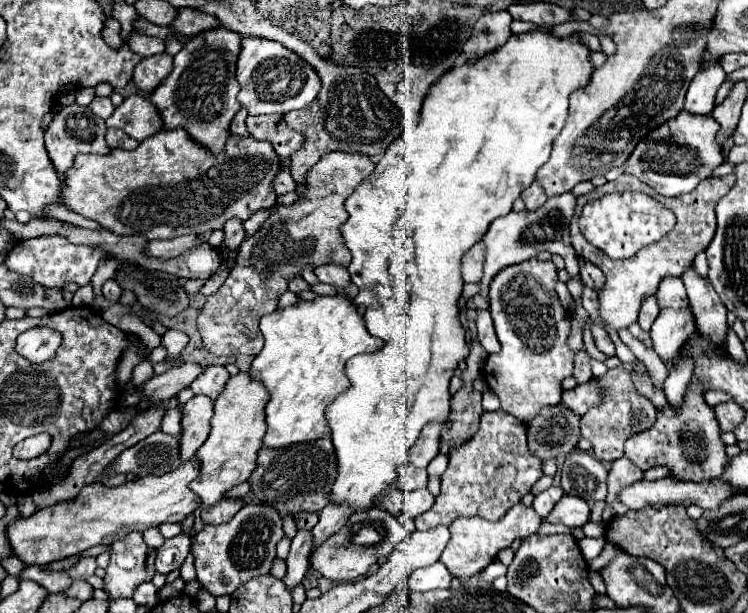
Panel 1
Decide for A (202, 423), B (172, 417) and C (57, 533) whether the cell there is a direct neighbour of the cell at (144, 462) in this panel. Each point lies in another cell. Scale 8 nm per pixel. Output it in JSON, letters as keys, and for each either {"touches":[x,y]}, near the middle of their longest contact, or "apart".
{"A":{"touches":[179,450]},"B":{"touches":[168,433]},"C":{"touches":[162,474]}}

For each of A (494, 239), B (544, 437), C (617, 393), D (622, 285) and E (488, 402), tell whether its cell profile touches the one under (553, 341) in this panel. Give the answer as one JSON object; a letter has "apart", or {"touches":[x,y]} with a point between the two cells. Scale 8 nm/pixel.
{"A":{"touches":[503,269]},"B":{"touches":[541,411]},"C":"apart","D":"apart","E":{"touches":[496,395]}}

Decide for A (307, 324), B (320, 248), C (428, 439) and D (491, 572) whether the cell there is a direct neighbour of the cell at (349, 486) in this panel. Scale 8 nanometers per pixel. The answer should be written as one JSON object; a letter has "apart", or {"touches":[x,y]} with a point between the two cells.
{"A":{"touches":[346,374]},"B":{"touches":[348,213]},"C":{"touches":[420,434]},"D":"apart"}

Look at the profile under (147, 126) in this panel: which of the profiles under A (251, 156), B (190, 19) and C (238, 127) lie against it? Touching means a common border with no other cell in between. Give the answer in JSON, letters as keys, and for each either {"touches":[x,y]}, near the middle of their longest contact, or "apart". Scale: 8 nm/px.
{"A":{"touches":[151,135]},"B":"apart","C":"apart"}

